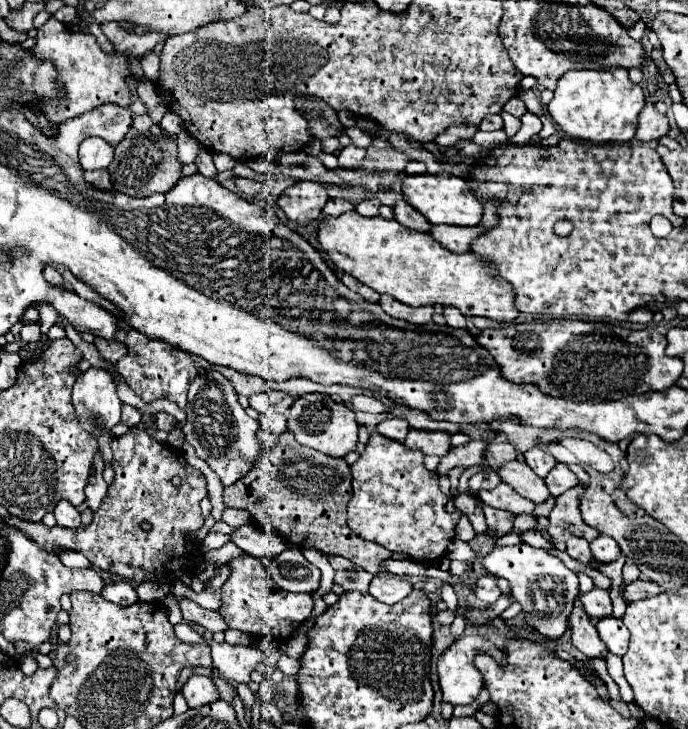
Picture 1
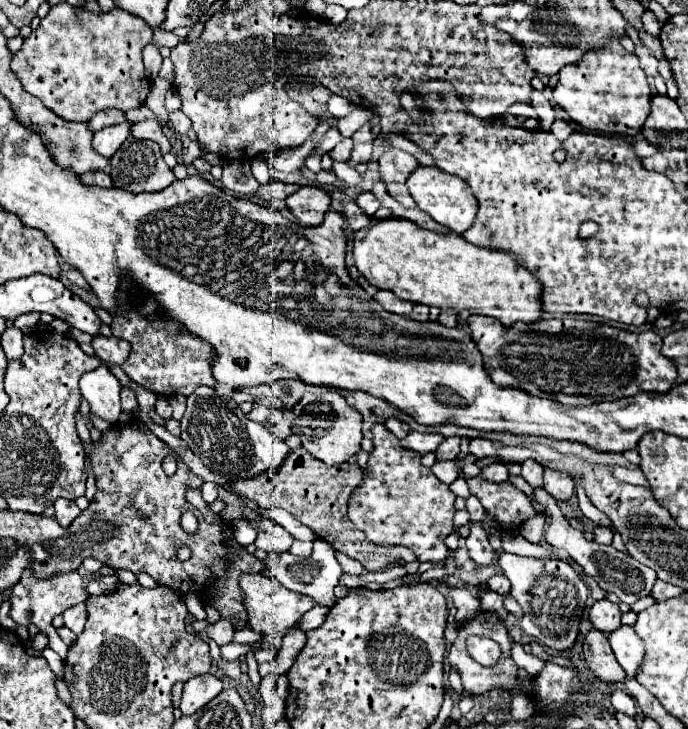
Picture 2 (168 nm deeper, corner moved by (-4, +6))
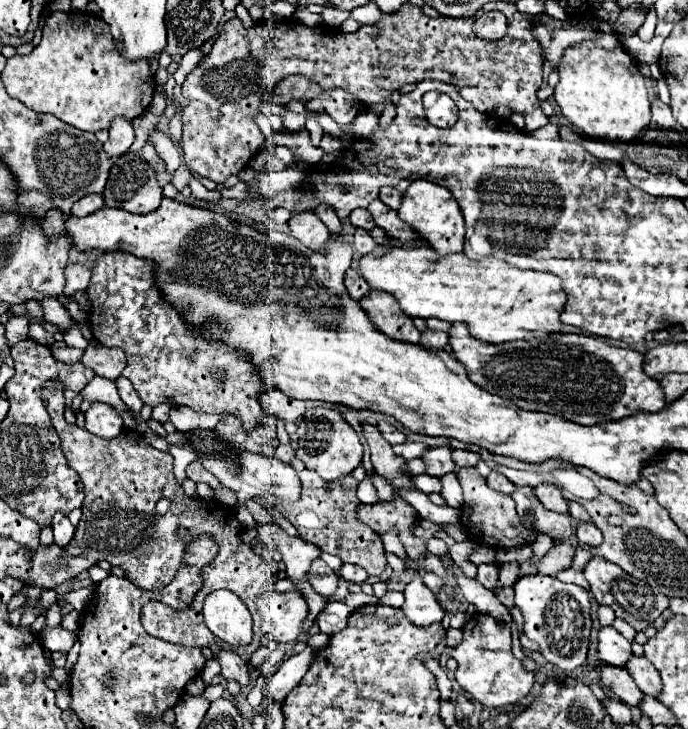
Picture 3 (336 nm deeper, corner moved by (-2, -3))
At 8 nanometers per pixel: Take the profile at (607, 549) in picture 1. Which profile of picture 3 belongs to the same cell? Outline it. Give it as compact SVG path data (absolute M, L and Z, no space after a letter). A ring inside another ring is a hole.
M577 523L577 531L575 531L575 535L577 535L579 543L583 543L583 545L591 545L591 547L595 547L595 545L599 545L599 543L603 541L599 529L597 529L593 523Z

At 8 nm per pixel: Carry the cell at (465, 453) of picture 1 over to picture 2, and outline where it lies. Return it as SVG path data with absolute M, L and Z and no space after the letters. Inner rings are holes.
M457 436L445 438L445 442L439 444L439 448L435 450L437 460L453 460L453 458L457 458L459 452L461 452L459 446L461 446L461 438L457 438Z

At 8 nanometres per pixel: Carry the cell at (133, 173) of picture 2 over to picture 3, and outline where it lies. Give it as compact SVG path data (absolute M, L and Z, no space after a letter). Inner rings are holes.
M125 153L111 167L109 181L107 181L105 191L103 191L103 199L105 199L105 207L119 207L119 209L125 209L129 213L145 215L145 213L151 213L159 207L163 193L161 193L161 187L155 179L155 171L151 169L151 165L147 161L143 161L139 155Z

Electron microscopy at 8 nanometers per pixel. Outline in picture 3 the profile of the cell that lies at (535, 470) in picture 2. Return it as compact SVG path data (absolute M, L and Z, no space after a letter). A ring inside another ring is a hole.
M519 487L513 493L513 501L517 505L517 513L525 529L531 529L535 533L545 533L553 541L563 541L573 535L571 517L545 509L535 497L531 487Z

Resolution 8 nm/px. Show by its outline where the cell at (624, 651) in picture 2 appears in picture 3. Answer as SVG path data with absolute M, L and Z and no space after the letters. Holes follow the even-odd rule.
M633 655L633 659L627 665L627 671L635 679L637 687L645 695L659 697L659 693L661 693L661 677L659 677L659 671L653 667L653 663L647 661L647 657Z

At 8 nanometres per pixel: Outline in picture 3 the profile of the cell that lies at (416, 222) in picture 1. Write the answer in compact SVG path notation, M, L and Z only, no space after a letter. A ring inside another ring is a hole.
M383 187L379 191L379 199L391 209L399 209L399 205L401 205L401 193L395 187Z

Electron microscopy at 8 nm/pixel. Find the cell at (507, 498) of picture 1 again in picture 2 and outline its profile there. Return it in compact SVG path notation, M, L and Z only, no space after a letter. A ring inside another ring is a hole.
M483 476L467 478L469 490L481 500L483 508L495 514L501 528L517 528L521 522L535 514L535 508L527 494L517 490L511 482L493 484Z

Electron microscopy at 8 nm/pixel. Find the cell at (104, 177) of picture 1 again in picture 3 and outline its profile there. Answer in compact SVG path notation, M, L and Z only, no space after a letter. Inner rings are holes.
M91 193L87 197L83 197L81 201L77 201L71 209L71 215L75 217L85 217L85 215L91 215L95 211L99 211L103 207L103 197L97 195L97 193Z

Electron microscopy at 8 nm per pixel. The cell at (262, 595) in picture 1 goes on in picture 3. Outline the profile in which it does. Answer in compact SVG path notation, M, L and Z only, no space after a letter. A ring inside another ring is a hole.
M301 591L263 593L257 599L263 617L263 635L273 637L277 643L291 645L299 639L301 623L307 617L307 601Z

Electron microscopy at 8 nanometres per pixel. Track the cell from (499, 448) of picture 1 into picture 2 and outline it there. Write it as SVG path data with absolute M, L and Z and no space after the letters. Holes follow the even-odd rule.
M475 438L471 440L471 446L469 446L469 452L475 456L475 458L485 458L489 454L495 454L497 448L491 440L485 440L485 438Z

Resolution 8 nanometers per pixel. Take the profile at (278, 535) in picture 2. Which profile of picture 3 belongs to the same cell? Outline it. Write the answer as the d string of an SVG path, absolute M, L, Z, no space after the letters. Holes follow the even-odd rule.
M267 523L259 527L259 541L265 545L277 545L277 549L283 553L285 573L287 577L301 589L309 603L309 615L307 621L303 621L303 635L309 635L311 627L315 625L315 617L323 611L323 605L327 605L329 597L317 593L309 583L309 567L313 559L319 557L319 547L303 541L301 537L289 537L285 531L277 529L275 523Z

